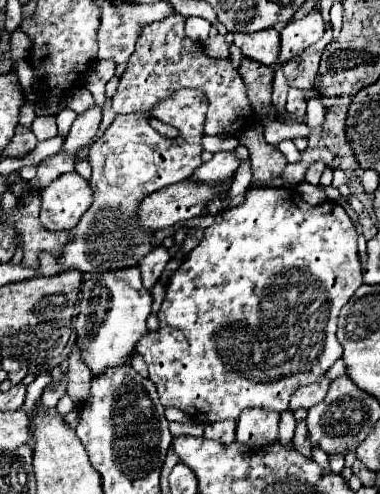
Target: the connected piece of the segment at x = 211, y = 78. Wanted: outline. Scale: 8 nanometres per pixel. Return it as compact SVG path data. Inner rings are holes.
M168 16L160 22L146 24L136 40L136 50L120 76L118 90L112 96L112 108L116 114L148 114L154 104L182 88L198 88L206 94L206 136L236 136L254 122L254 116L248 114L250 106L238 70L230 60L214 60L202 50L202 44L192 42L184 34L184 16Z

